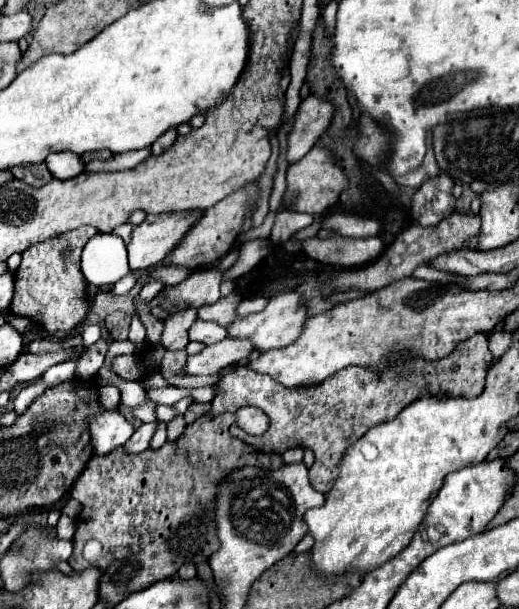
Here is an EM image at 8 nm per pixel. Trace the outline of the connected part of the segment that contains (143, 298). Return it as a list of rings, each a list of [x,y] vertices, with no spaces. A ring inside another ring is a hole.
[[[149,282],[149,284],[145,284],[143,290],[141,290],[141,294],[139,294],[139,302],[151,302],[161,290],[163,290],[161,282]]]

